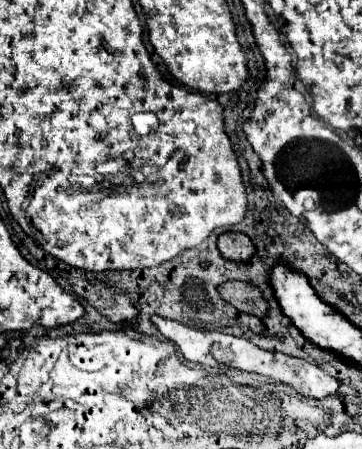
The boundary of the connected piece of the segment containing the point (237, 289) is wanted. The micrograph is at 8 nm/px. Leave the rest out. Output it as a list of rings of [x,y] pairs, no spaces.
[[[226,281],[220,287],[220,295],[242,313],[250,313],[260,319],[268,313],[268,301],[262,297],[262,291],[250,283]]]

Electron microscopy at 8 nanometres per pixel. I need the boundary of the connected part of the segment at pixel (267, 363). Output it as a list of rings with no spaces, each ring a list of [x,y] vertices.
[[[230,337],[230,339],[232,339],[232,349],[230,349],[230,353],[232,353],[232,367],[242,369],[242,371],[250,371],[250,373],[272,377],[272,379],[276,379],[280,383],[290,385],[300,395],[306,395],[306,397],[312,397],[312,399],[324,399],[328,395],[338,393],[340,381],[334,379],[334,377],[330,377],[330,375],[326,375],[314,363],[308,363],[308,361],[298,359],[298,357],[284,355],[284,353],[272,353],[272,351],[258,349],[254,343],[250,343],[246,339],[236,339],[236,337]]]

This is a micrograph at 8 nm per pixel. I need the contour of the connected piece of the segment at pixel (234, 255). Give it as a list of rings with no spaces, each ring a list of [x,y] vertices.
[[[234,231],[222,233],[218,237],[218,249],[224,259],[238,261],[238,263],[252,259],[252,253],[256,253],[256,247],[250,241],[250,237],[244,233],[234,233]]]

